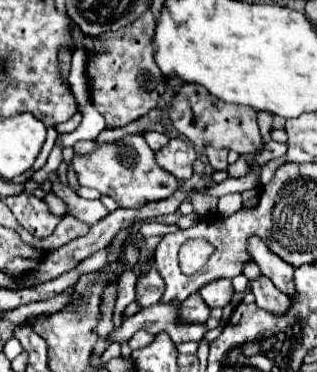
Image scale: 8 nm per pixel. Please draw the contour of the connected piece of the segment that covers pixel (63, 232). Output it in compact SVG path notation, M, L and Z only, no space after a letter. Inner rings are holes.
M65 213L51 237L41 239L41 241L31 239L31 241L25 241L25 243L33 245L33 247L39 247L43 251L53 251L53 249L59 249L61 245L65 245L65 243L69 243L69 241L73 241L81 235L87 235L87 231L89 231L89 225L85 221L73 217L71 213Z

